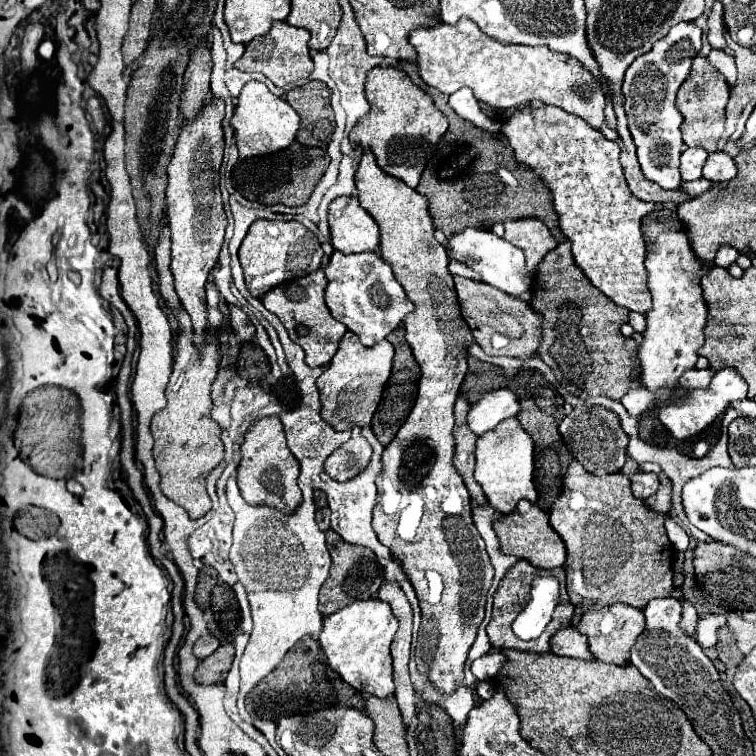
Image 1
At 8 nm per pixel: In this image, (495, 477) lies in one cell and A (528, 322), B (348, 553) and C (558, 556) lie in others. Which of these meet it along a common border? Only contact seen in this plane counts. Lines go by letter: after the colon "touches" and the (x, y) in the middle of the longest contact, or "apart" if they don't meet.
A: apart
B: apart
C: touches (517, 505)

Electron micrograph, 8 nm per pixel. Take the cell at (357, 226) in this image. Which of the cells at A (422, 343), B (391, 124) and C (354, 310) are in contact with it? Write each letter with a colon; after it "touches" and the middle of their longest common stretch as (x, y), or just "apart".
A: touches (373, 220)
B: apart
C: touches (356, 253)

